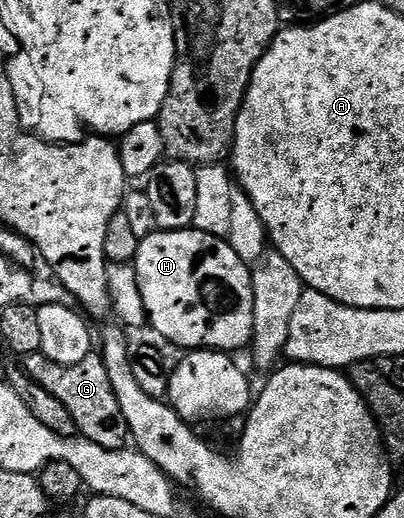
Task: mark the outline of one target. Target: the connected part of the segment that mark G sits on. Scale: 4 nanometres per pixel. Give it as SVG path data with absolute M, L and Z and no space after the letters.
M38 350L33 355L23 356L22 366L34 382L46 389L51 396L58 397L62 405L66 405L77 432L83 438L111 451L121 450L129 442L126 417L122 417L122 405L118 405L118 397L114 397L114 385L110 385L106 365L100 360L99 354L88 355L86 361L78 361L78 365L58 365Z

